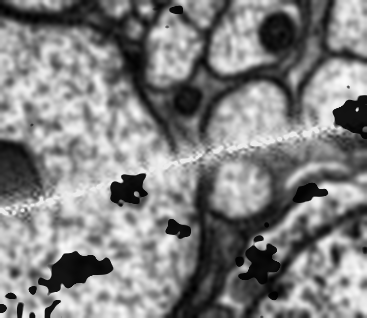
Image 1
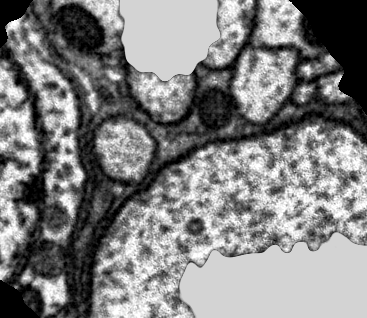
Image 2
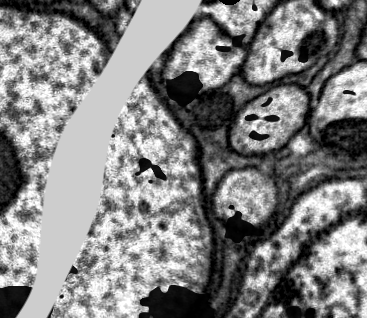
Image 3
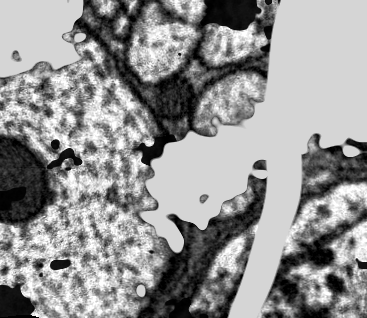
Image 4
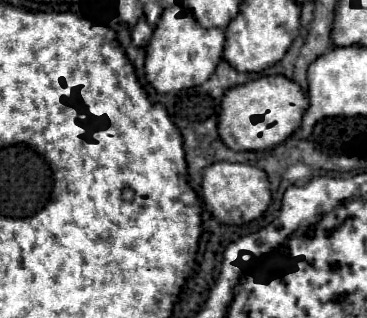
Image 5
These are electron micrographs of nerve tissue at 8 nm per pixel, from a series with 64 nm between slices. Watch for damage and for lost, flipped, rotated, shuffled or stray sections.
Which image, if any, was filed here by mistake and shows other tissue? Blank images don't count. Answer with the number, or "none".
none

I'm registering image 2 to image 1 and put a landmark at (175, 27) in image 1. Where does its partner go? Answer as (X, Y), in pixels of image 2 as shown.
(276, 63)

